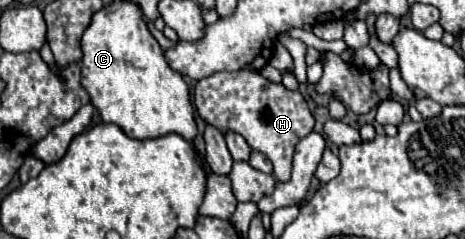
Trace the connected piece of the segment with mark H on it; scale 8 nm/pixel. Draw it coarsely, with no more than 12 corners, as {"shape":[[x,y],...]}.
{"shape":[[257,71],[195,85],[195,107],[223,135],[265,153],[291,179],[315,117],[301,95]]}

